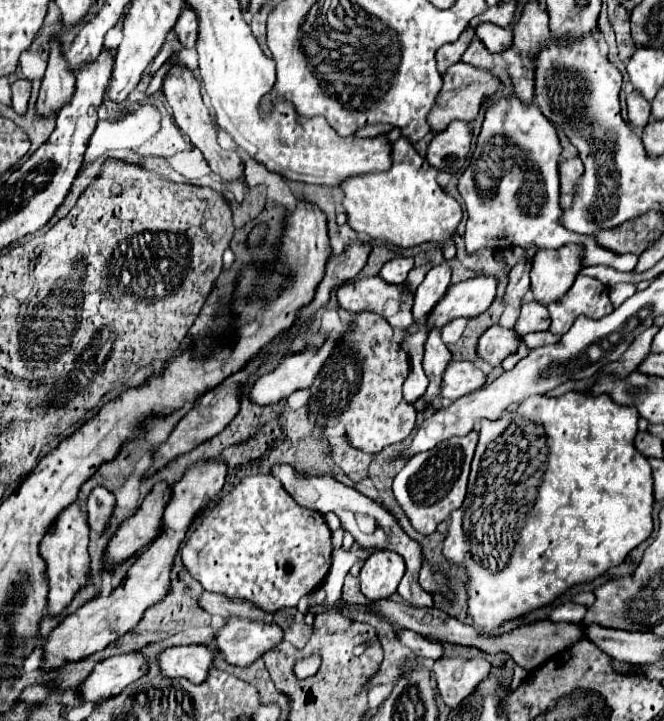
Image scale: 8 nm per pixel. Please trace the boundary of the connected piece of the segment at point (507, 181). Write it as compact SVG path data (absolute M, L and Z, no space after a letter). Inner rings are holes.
M516 97L490 103L482 131L478 135L476 151L470 167L458 181L458 191L466 205L466 251L478 249L560 249L564 245L580 245L584 249L582 265L608 265L616 271L634 271L638 255L614 253L598 245L594 235L572 233L562 225L560 207L560 173L558 157L562 145L556 127L542 115L540 107L524 105ZM496 141L502 141L508 149L506 157L496 157Z

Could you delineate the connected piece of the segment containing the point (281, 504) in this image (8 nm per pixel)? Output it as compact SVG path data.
M254 475L242 479L222 501L202 519L202 525L182 547L182 561L206 591L222 593L226 597L244 599L268 613L284 607L296 607L330 569L330 529L322 513L298 505L274 475Z

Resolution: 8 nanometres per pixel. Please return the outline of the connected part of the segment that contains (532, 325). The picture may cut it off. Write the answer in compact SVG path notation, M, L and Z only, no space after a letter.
M530 301L530 303L524 303L522 305L522 311L520 311L520 317L514 325L516 333L518 335L526 335L526 333L532 333L532 331L546 331L550 327L550 317L548 317L548 309L536 301Z

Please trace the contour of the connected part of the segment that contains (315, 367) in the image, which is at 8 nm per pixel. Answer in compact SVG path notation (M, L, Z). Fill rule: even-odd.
M336 335L336 337L326 337L326 341L320 345L320 347L310 347L310 349L304 349L304 351L300 351L300 353L294 353L294 355L290 355L290 357L286 357L272 373L266 373L266 375L262 375L256 383L254 383L254 387L252 387L252 391L250 391L250 399L254 401L254 403L258 403L258 405L270 405L270 403L276 403L276 401L280 401L280 399L286 399L286 397L290 397L294 391L298 391L298 389L304 389L304 387L310 387L310 381L314 381L316 377L318 377L318 373L320 373L320 369L324 367L324 363L326 363L326 359L330 357L330 353L338 347L338 339L340 339L342 335Z

